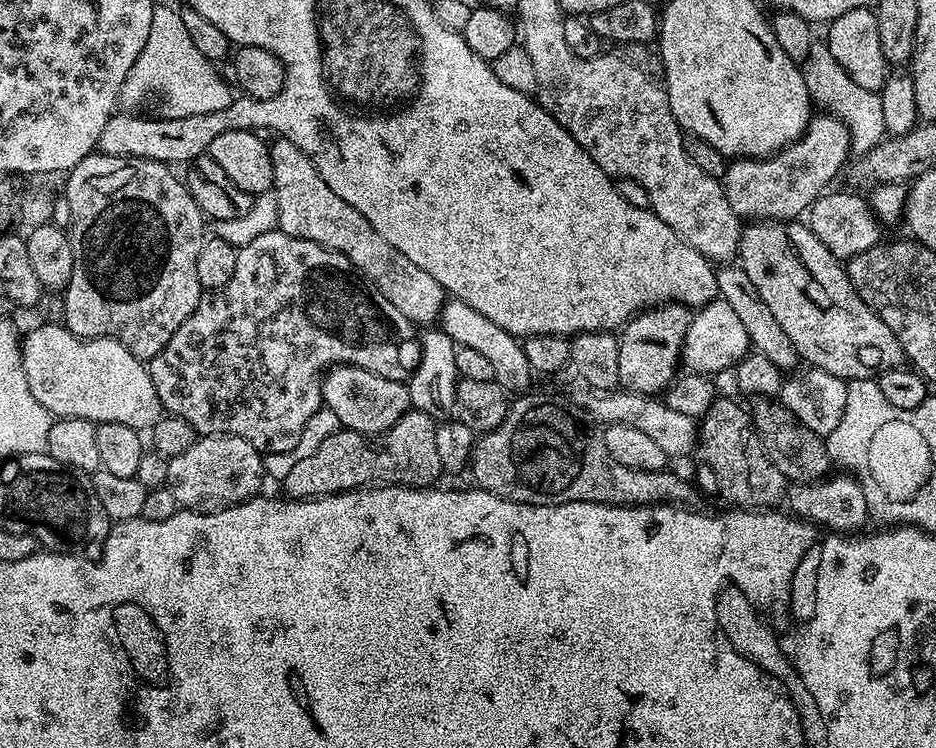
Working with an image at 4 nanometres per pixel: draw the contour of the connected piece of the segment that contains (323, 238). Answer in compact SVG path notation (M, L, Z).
M276 138L276 141L271 141L270 151L274 170L270 192L276 197L276 228L294 238L309 240L315 244L321 244L323 248L341 252L346 258L350 258L356 271L377 292L382 294L382 298L386 298L386 302L393 304L398 309L398 314L406 317L413 326L435 325L446 299L445 290L438 282L438 278L426 274L426 270L422 270L422 266L414 266L414 262L410 262L410 258L406 258L406 254L394 250L394 246L390 246L390 242L386 242L386 238L382 238L382 234L378 234L378 230L374 230L374 226L370 226L370 222L366 218L362 218L362 214L358 214L358 210L354 210L354 206L350 206L350 202L342 202L342 198L338 198L338 194L334 194L334 190L330 190L330 186L326 186L326 182L322 182L322 174L318 174L314 162L310 162L310 158L306 154L302 154L302 150L298 150L298 146L294 146L294 142Z

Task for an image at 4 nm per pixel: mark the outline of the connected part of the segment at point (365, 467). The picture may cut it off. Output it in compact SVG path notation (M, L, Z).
M410 410L386 432L369 438L363 432L341 430L330 434L322 446L303 464L295 464L288 480L320 480L320 492L335 494L352 492L369 486L430 488L442 476L438 458L437 421L430 414Z

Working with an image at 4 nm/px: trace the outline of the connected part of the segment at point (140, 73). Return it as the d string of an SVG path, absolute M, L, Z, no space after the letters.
M153 7L150 38L146 38L142 54L138 54L134 66L130 66L130 74L126 74L124 85L120 87L119 103L125 109L136 110L153 92L156 96L164 96L168 103L166 112L169 116L197 116L221 112L226 105L233 103L234 96L224 85L223 78L212 68L215 68L213 61L198 54L186 26L182 26L179 11L175 7Z

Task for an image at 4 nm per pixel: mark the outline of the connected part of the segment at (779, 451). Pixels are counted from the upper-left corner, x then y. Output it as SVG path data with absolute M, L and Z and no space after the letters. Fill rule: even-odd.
M772 398L757 399L756 409L751 409L752 422L760 433L760 441L774 466L782 470L785 481L794 484L812 484L823 480L830 472L828 446L825 437L814 434L810 426L802 426L786 406Z

